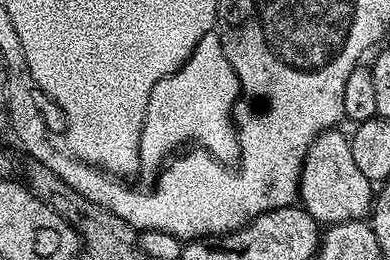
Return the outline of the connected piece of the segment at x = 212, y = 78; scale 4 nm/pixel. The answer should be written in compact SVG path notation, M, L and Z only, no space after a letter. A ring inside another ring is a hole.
M217 30L208 32L193 51L189 61L178 72L163 78L155 86L149 103L148 116L145 119L142 143L144 151L148 155L150 152L157 160L163 159L164 156L172 157L174 153L186 146L203 148L209 155L226 162L236 161L241 155L239 128L235 123L235 109L241 96L241 82L235 72L230 53L227 51L226 41L225 44L221 41L219 32Z

